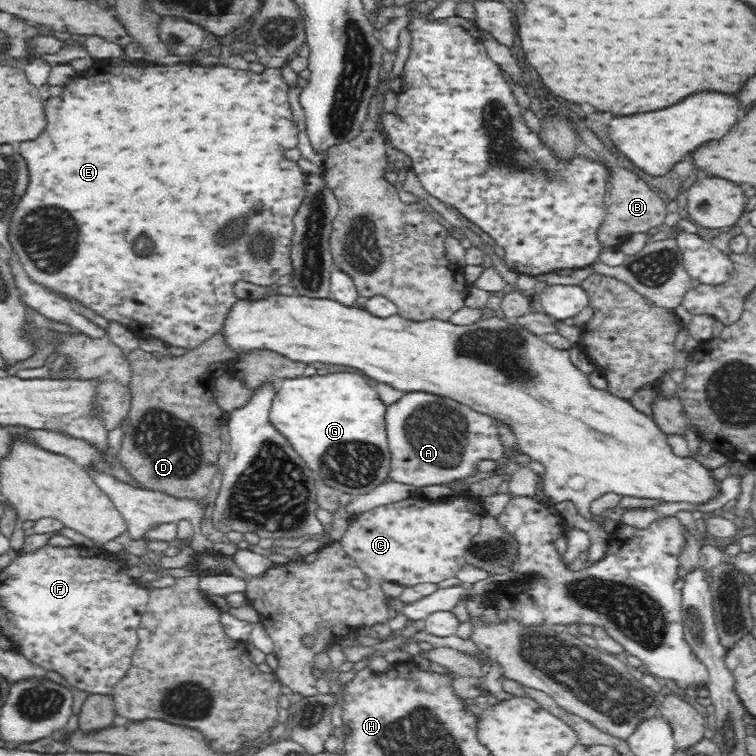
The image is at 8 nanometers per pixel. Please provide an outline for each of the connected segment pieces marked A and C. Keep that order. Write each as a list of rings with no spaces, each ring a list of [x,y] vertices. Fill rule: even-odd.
[[[408,392],[396,404],[386,408],[386,430],[392,460],[389,477],[412,486],[446,485],[460,479],[476,479],[480,460],[496,460],[504,455],[498,437],[499,422],[476,414],[458,402],[436,402],[442,396],[426,392]]]
[[[460,493],[442,500],[408,497],[352,516],[339,543],[344,553],[358,565],[365,578],[394,582],[402,587],[427,582],[437,585],[442,580],[456,577],[458,571],[466,565],[464,552],[470,538],[480,532],[480,522],[486,514],[488,513],[481,500],[474,494],[464,496]]]

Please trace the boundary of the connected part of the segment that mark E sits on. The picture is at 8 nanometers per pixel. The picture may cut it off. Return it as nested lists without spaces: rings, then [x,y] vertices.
[[[98,61],[90,70],[75,74],[56,98],[48,98],[46,128],[42,136],[18,144],[18,154],[28,164],[28,190],[20,198],[12,218],[8,240],[20,258],[26,274],[56,293],[82,302],[86,308],[104,316],[106,320],[127,326],[144,338],[160,338],[167,346],[193,349],[222,329],[230,306],[237,302],[232,288],[236,282],[252,282],[269,287],[281,276],[292,274],[290,248],[293,236],[292,216],[304,200],[306,174],[297,162],[286,160],[284,152],[296,148],[298,130],[292,124],[292,110],[288,104],[288,83],[282,77],[280,65],[256,74],[250,70],[232,70],[224,66],[152,66],[128,68]]]

